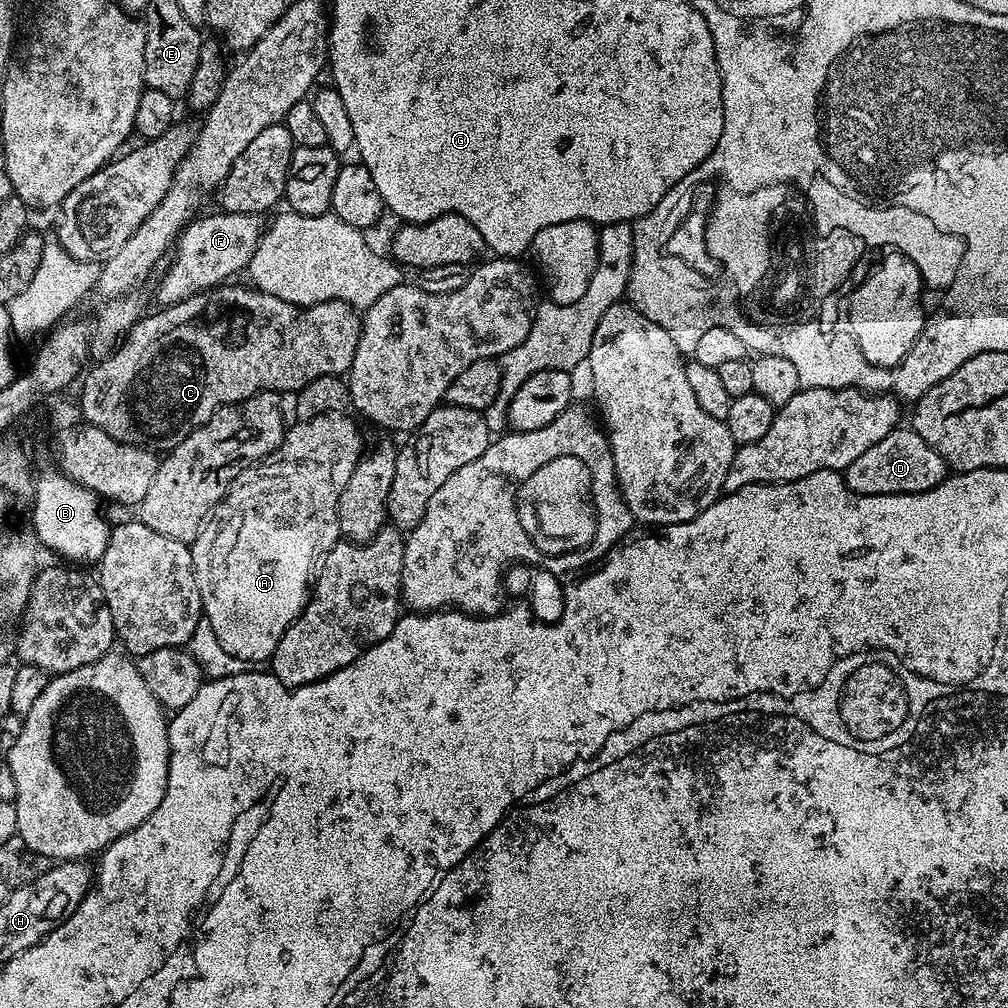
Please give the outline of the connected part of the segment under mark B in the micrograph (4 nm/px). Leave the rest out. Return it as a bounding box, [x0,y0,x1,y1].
[32,469,111,564]

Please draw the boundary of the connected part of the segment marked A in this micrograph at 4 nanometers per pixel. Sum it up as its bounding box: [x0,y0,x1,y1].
[190,414,362,662]

